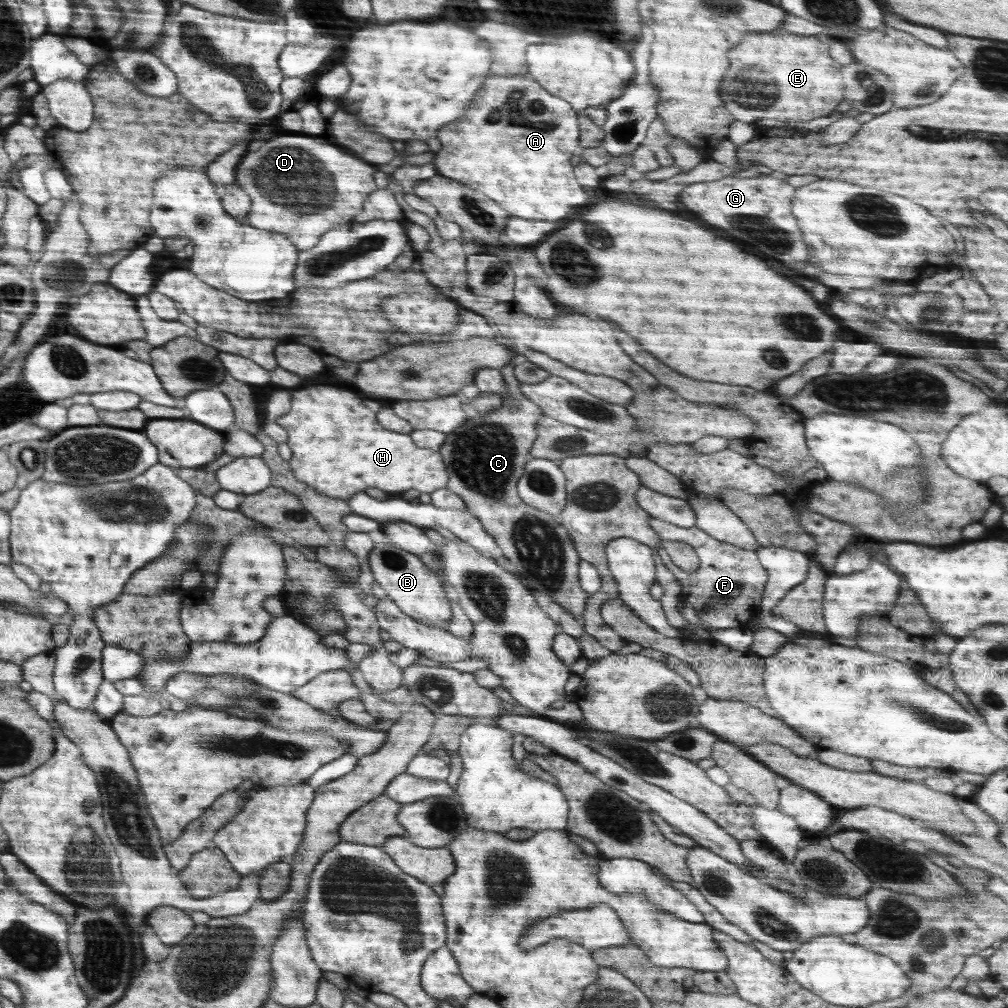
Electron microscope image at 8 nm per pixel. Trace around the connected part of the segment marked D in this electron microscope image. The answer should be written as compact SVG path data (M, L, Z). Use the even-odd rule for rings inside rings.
M296 132L274 136L256 152L248 151L234 175L235 182L252 198L247 223L260 230L286 234L303 251L312 248L332 227L352 222L368 195L377 189L373 179L377 169L320 138Z

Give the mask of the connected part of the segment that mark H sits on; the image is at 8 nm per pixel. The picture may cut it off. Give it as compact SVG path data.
M310 386L304 390L296 390L292 392L290 412L278 418L276 424L287 430L288 438L285 443L292 451L289 463L294 477L320 494L347 501L355 494L364 492L366 488L380 488L393 496L412 488L430 494L447 485L446 465L437 449L420 448L412 442L409 434L404 436L382 428L376 422L374 412L364 408L362 398L350 390L342 390L336 386Z

